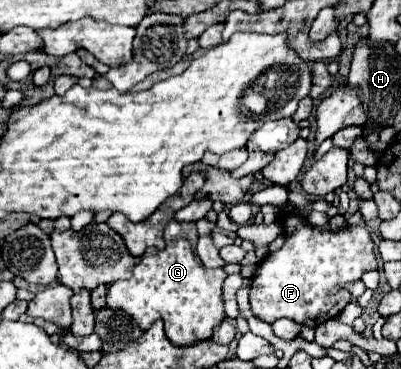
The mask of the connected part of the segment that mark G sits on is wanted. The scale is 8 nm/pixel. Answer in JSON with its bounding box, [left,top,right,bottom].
[108,221,226,345]

